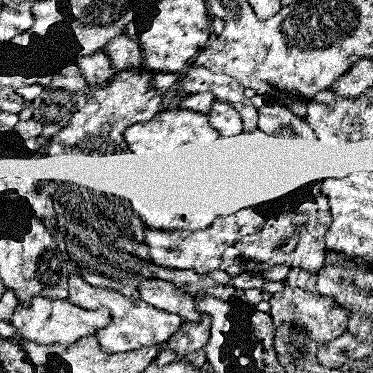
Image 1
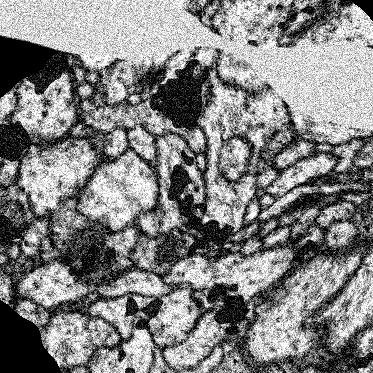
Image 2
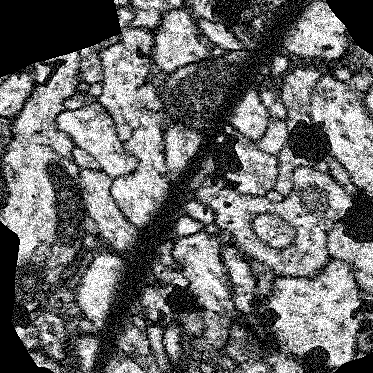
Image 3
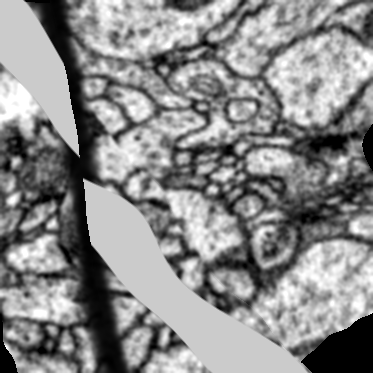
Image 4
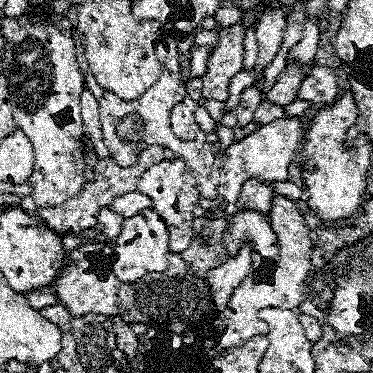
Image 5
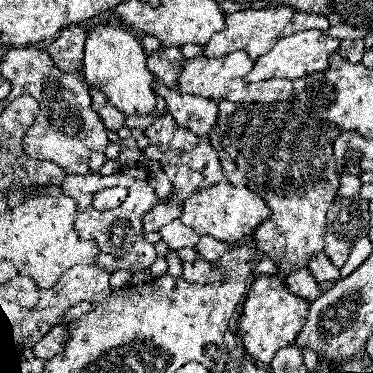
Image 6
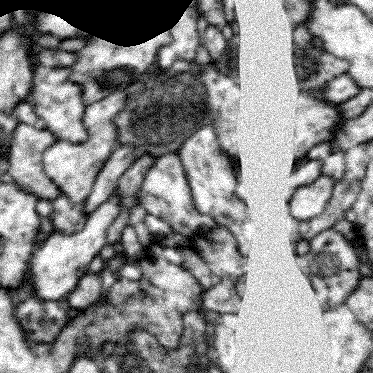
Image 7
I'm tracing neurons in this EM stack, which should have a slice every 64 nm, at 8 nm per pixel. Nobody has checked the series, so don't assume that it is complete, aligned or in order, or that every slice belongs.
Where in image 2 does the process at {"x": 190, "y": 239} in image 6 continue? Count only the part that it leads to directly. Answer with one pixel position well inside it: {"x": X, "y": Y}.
{"x": 142, "y": 141}

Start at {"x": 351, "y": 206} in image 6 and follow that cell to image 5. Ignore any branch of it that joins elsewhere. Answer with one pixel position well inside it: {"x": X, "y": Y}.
{"x": 88, "y": 346}

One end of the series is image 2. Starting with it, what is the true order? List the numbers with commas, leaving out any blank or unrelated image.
2, 5, 3, 4, 7, 1, 6

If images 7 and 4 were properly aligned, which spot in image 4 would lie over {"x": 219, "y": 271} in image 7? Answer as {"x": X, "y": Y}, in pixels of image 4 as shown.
{"x": 238, "y": 131}

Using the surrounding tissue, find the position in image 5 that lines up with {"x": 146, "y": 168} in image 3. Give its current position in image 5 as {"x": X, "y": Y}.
{"x": 258, "y": 299}

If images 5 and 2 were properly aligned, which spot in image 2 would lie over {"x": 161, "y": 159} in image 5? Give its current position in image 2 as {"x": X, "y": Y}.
{"x": 197, "y": 150}

